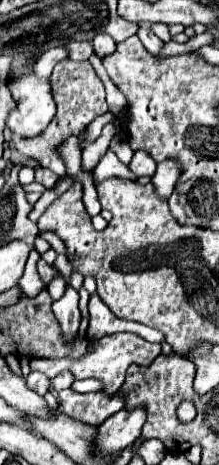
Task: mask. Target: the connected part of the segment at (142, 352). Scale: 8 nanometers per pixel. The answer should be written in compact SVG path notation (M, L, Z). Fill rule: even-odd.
M115 333L115 335L107 335L107 337L97 339L95 345L93 345L93 351L83 355L79 361L73 361L73 359L51 361L51 359L37 359L35 357L35 359L31 359L31 371L45 373L50 379L64 369L70 370L73 376L77 376L79 379L81 377L95 377L95 379L105 383L103 391L111 395L111 393L121 389L131 363L135 363L135 365L151 365L155 361L155 357L159 357L159 355L161 355L161 345L159 343L149 343L149 341L141 339L135 333Z

